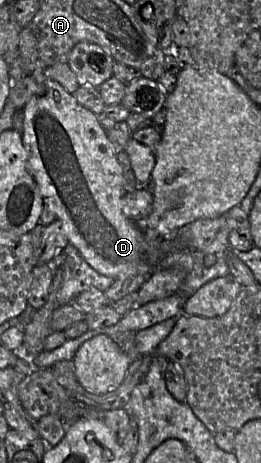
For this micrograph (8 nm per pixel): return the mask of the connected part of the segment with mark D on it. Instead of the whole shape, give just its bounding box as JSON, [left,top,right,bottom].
[21,79,235,279]

